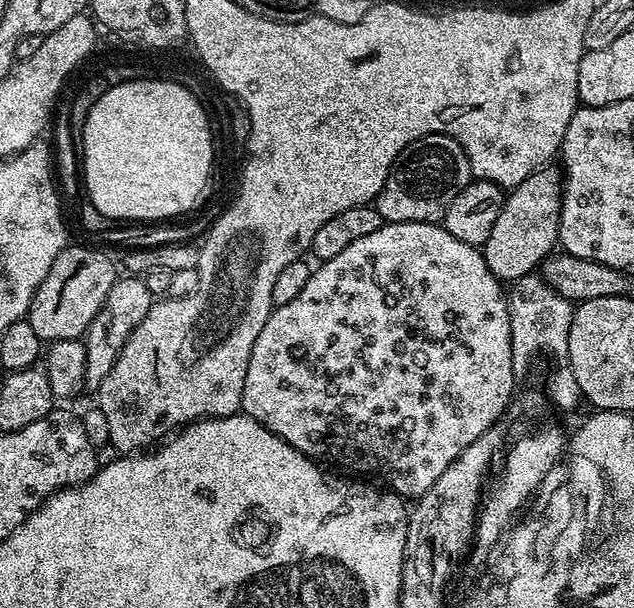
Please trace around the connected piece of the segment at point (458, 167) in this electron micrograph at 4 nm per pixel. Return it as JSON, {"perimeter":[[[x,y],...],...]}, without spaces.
{"perimeter":[[[445,133],[440,135],[425,135],[412,145],[408,145],[398,154],[398,160],[386,174],[384,185],[380,189],[373,207],[380,213],[383,221],[388,223],[436,223],[441,224],[446,218],[448,205],[454,198],[472,182],[470,162],[462,146]]]}

